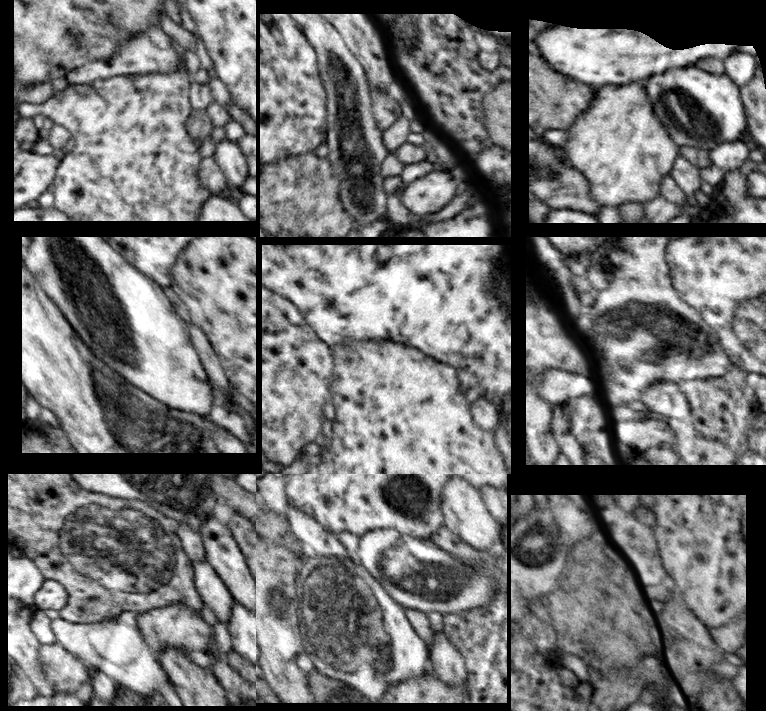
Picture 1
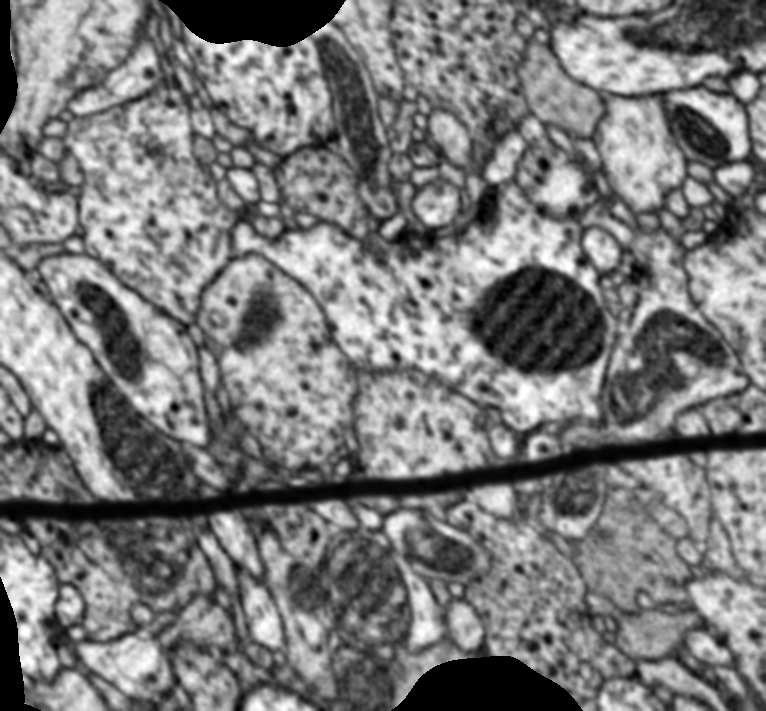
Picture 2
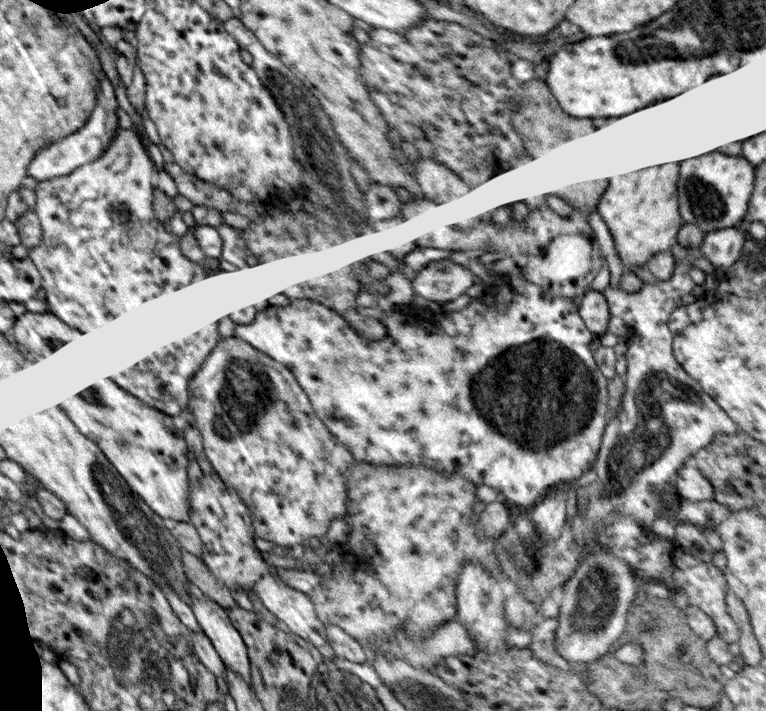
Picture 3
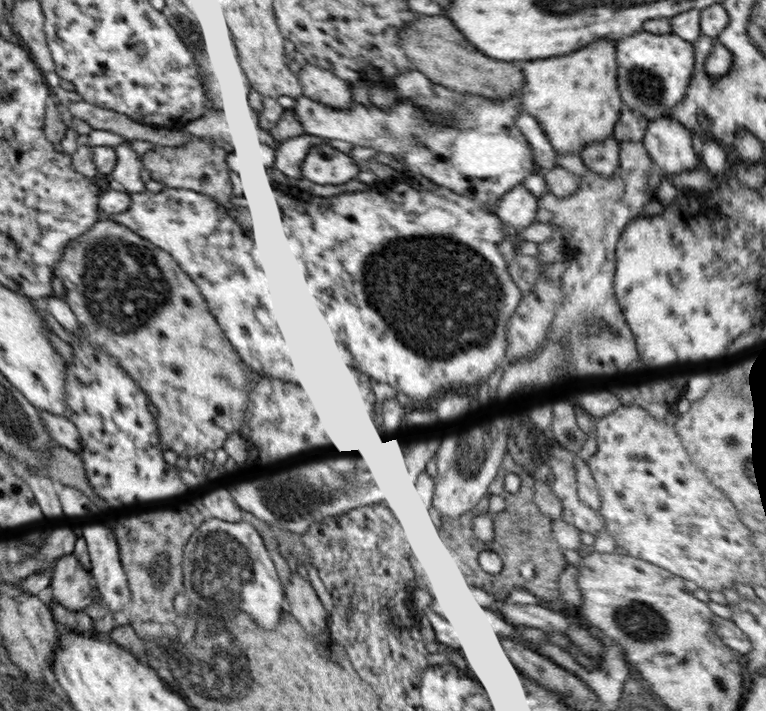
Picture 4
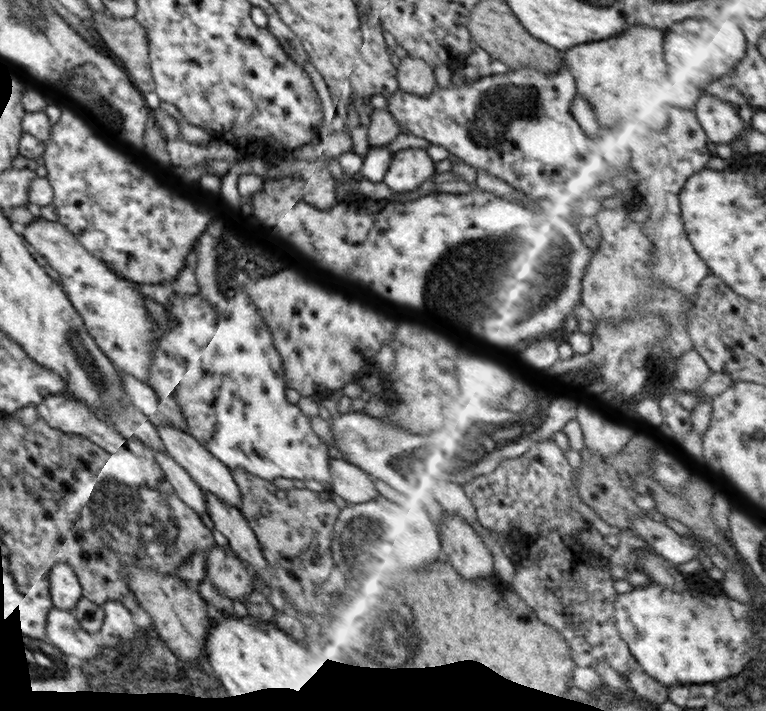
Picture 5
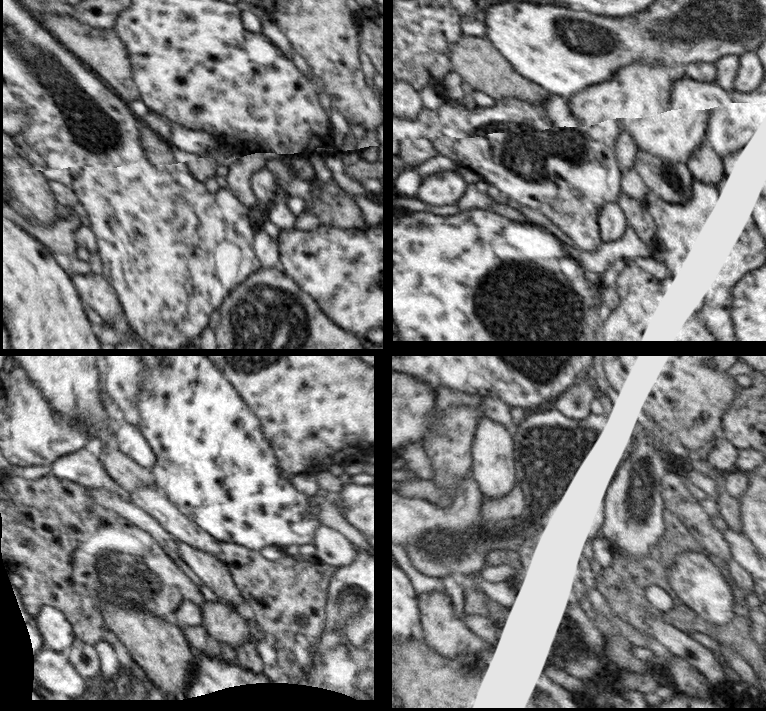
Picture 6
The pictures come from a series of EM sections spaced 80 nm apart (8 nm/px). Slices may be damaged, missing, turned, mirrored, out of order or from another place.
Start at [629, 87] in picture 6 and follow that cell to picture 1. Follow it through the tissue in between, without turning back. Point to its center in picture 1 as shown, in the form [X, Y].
[613, 140]

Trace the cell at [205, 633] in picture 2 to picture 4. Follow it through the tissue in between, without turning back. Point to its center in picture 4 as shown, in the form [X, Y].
[72, 588]

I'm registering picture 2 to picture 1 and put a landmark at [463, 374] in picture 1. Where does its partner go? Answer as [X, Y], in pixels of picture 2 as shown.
[484, 406]

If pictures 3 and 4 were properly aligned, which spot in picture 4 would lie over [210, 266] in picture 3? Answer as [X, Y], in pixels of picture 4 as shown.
[98, 185]

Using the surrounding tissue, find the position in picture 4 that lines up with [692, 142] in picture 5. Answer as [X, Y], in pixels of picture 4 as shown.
[636, 181]

